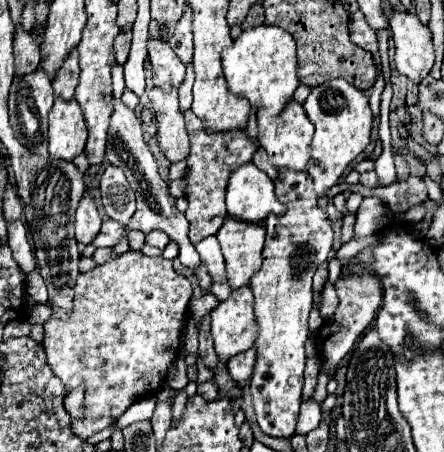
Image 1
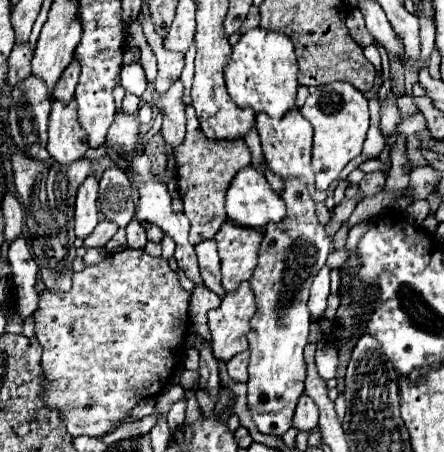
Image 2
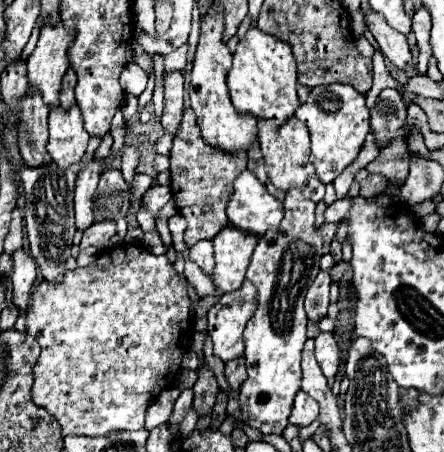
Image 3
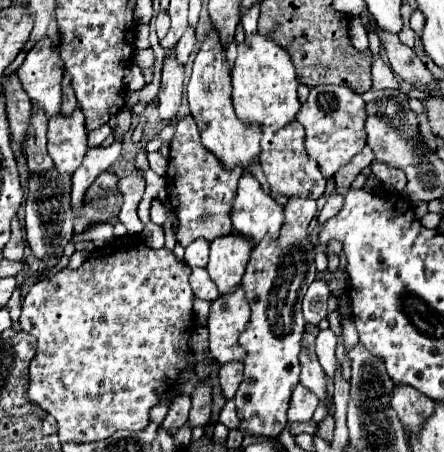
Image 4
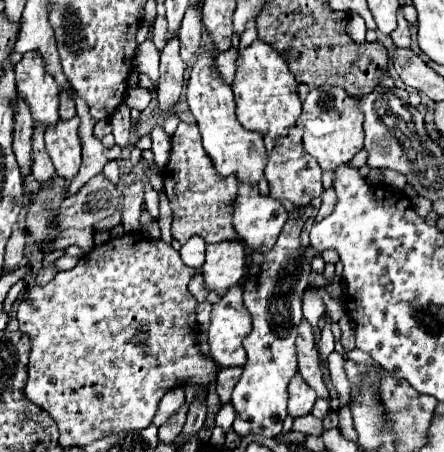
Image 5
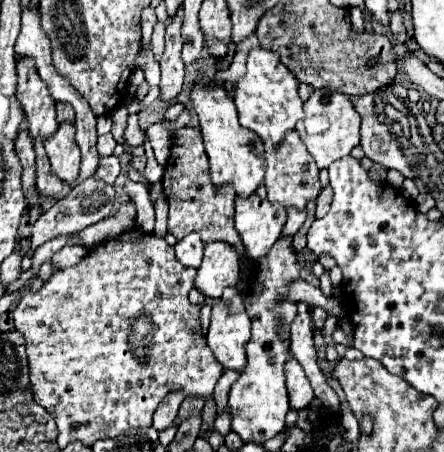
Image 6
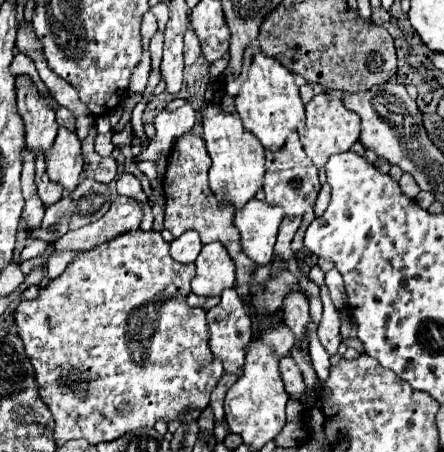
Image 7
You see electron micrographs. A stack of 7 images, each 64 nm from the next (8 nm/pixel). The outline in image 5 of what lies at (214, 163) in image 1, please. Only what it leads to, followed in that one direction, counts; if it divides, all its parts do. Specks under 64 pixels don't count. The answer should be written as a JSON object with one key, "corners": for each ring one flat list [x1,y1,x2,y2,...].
{"corners":[[180,122,172,136,170,160,164,168,164,192,174,212,174,240,180,244,192,236,202,236,207,244,236,240,236,230,232,228,232,204,238,192,238,180,236,176,220,178,220,174,214,170,212,160,202,148,202,138,196,124]]}

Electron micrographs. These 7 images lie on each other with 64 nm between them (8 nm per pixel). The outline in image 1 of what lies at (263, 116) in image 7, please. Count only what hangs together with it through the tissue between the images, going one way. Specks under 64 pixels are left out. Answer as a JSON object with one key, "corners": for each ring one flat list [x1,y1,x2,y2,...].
{"corners":[[262,24,246,28,234,44,222,52,222,68,230,90,246,96,256,108,272,106,280,112,300,84,296,78,296,42,290,32,278,26]]}

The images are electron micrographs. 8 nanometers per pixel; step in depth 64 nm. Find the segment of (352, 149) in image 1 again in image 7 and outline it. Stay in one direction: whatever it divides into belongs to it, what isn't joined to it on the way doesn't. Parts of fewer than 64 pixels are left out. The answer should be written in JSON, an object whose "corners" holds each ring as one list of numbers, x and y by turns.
{"corners":[[316,92,316,96,306,104,306,130,300,138,306,154,316,168,324,168,330,156,348,152,360,136,360,118,352,110,344,108,340,94,336,92]]}

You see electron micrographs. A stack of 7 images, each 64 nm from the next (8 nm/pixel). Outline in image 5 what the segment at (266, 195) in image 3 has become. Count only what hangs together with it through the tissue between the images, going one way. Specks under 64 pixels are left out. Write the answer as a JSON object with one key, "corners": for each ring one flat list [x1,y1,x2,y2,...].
{"corners":[[240,184,234,200,234,230,240,240,254,250,268,250,276,242,288,212,278,200,260,196,256,184]]}

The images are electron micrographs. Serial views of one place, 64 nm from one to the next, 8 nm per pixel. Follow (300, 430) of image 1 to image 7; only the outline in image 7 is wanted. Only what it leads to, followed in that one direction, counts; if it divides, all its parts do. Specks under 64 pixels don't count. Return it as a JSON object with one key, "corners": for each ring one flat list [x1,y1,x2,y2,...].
{"corners":[[284,356,280,360,280,374,282,374,288,396,292,400,302,400,302,396,306,392,306,386,304,386,304,380,302,380,302,372,300,372,300,368,294,362,292,356]]}

